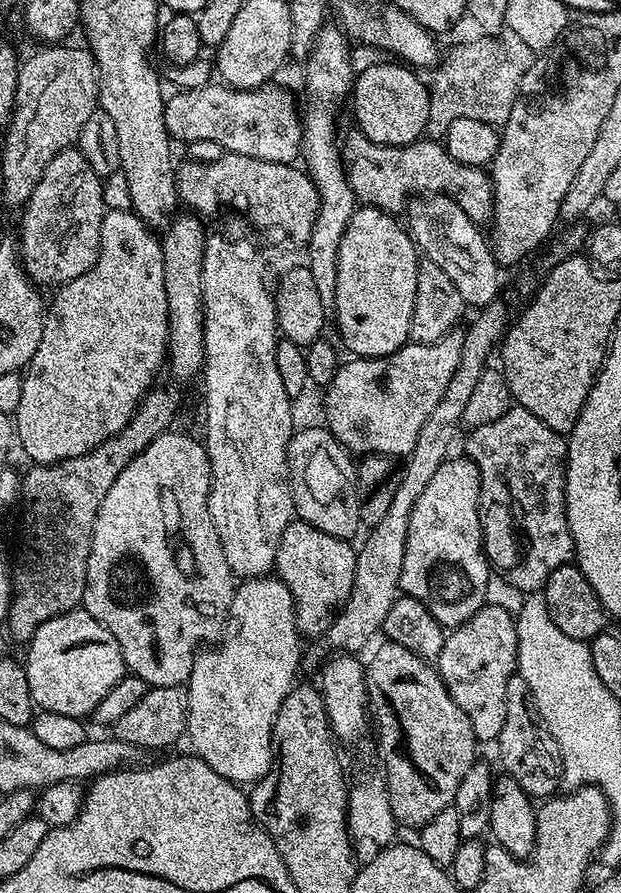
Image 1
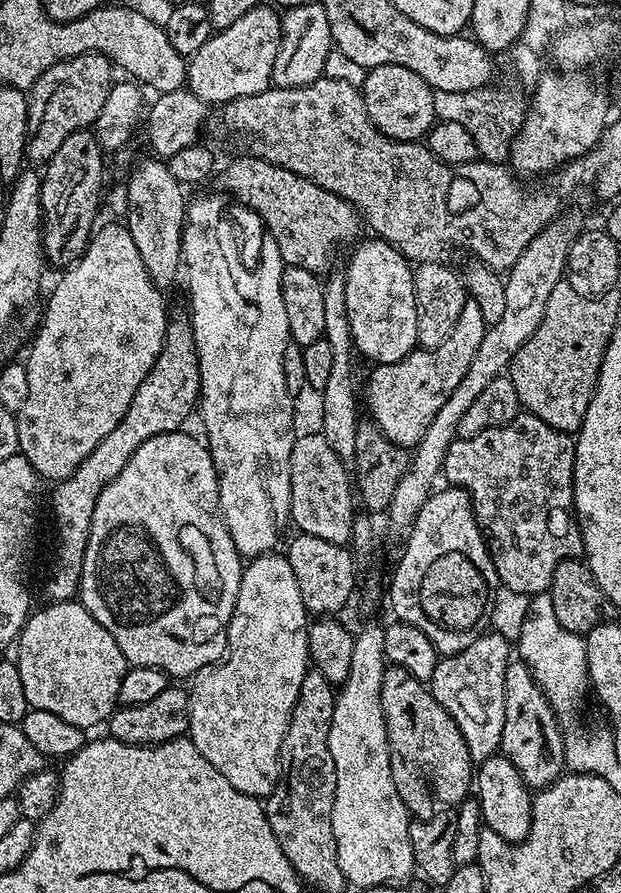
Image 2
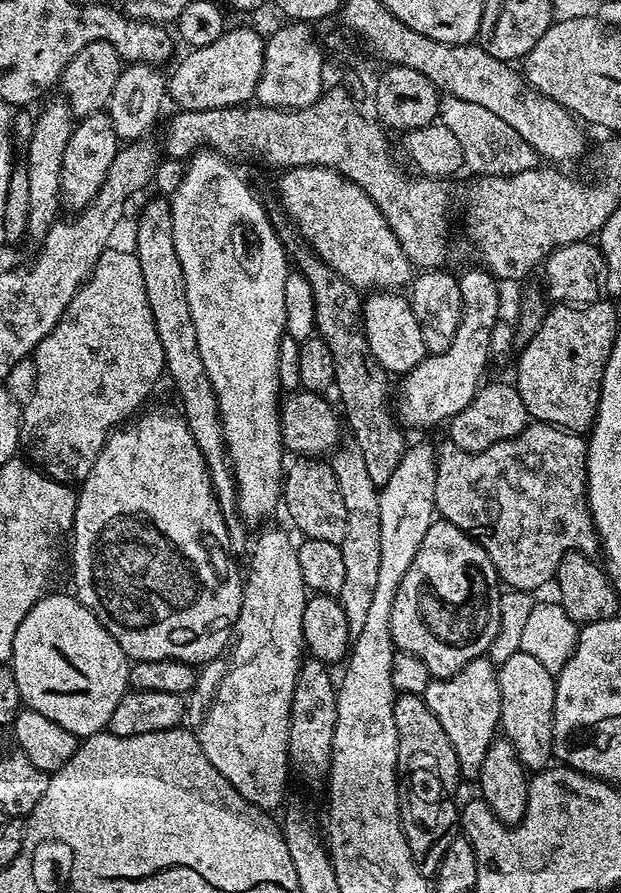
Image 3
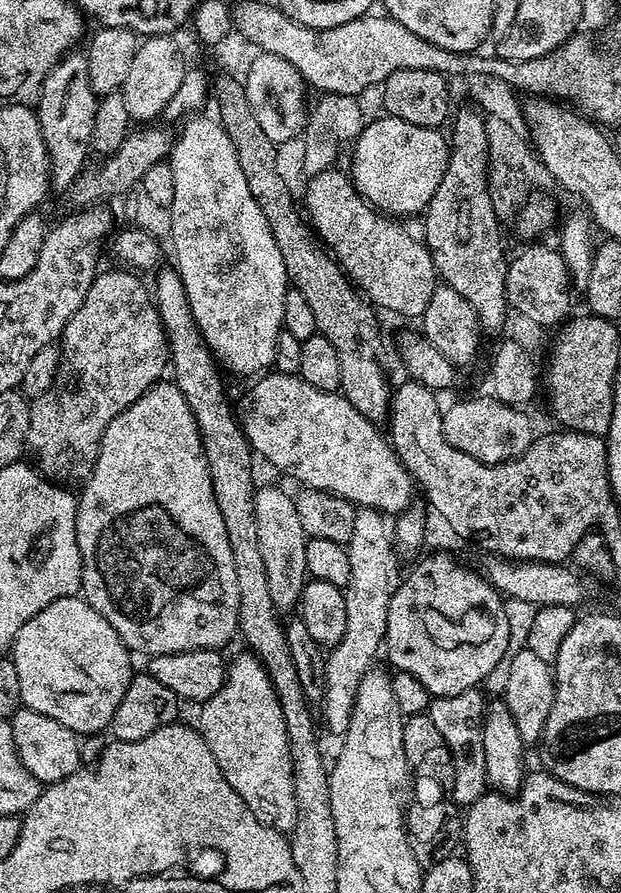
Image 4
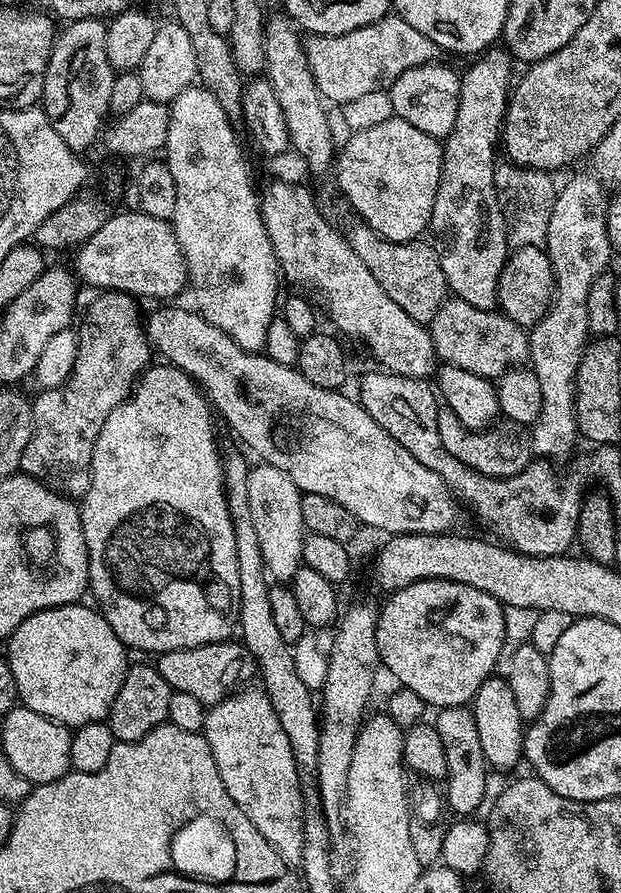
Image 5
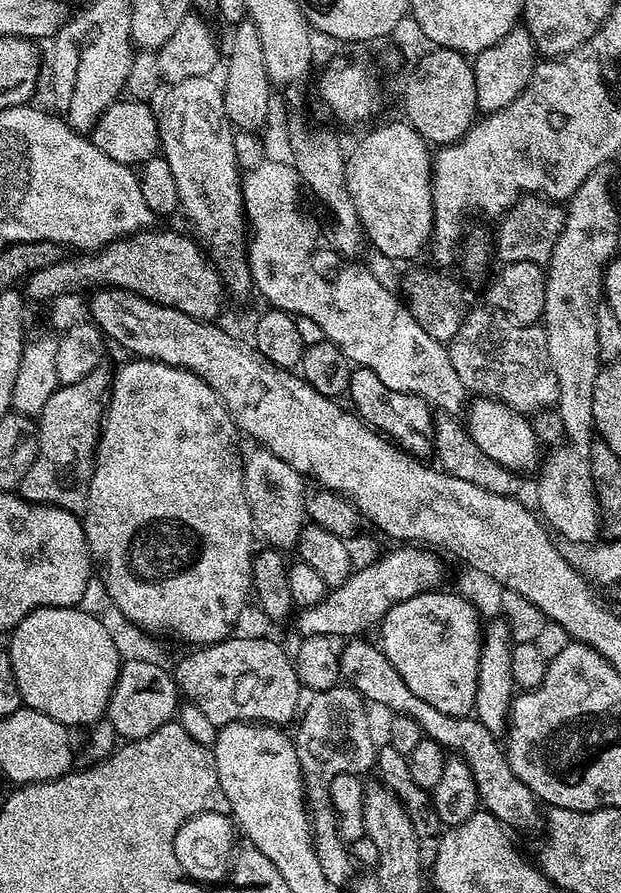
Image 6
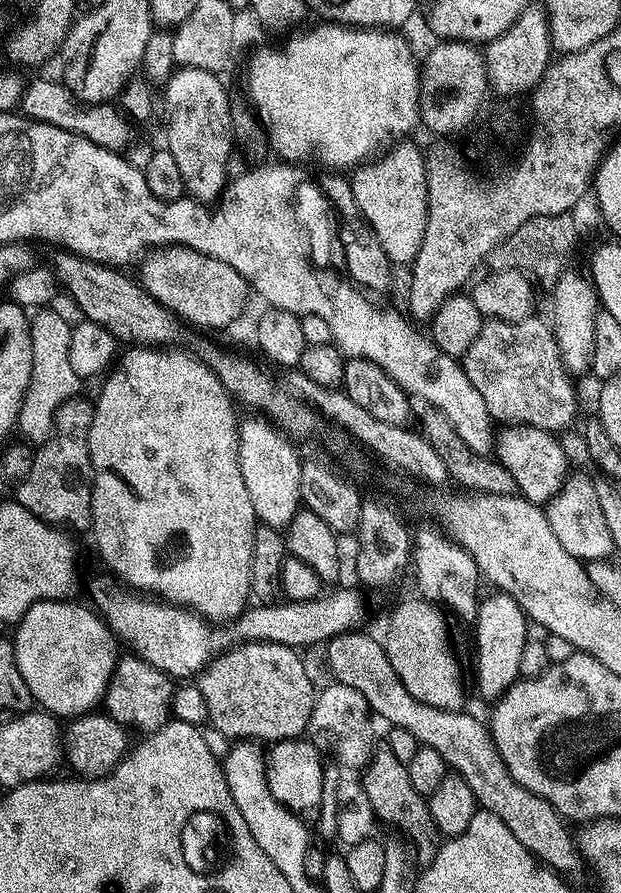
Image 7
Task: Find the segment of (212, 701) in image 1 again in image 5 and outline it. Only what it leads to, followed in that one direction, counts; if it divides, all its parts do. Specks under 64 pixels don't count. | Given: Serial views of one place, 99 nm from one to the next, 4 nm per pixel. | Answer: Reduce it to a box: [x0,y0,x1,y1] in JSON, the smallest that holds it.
[202,462,306,866]

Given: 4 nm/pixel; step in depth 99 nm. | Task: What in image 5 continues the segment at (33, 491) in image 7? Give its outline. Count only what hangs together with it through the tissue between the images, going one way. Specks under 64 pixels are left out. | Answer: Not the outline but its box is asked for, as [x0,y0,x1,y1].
[20,290,154,498]

